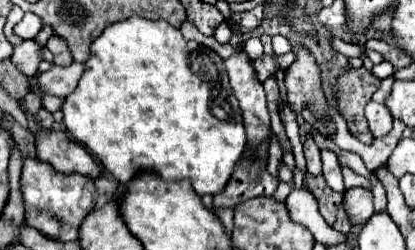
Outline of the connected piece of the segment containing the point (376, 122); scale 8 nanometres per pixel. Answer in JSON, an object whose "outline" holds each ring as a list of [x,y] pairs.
{"outline":[[[370,101],[370,103],[366,105],[366,119],[368,119],[370,131],[372,131],[374,137],[388,135],[388,131],[392,129],[392,115],[390,115],[388,107],[382,105],[382,103]]]}

